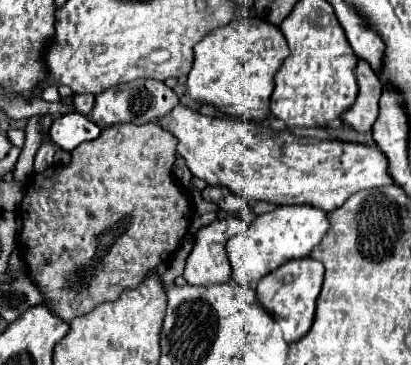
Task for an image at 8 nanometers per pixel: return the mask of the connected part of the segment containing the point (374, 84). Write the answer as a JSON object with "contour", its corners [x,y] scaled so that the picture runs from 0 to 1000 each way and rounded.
{"contour":[[[878,167],[864,189],[873,260],[849,293],[849,304],[830,321],[864,359],[903,359],[912,326],[922,321],[922,266],[927,266],[927,222],[898,184],[898,173]]]}

